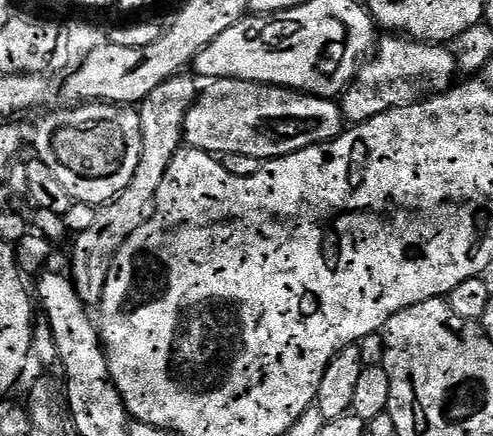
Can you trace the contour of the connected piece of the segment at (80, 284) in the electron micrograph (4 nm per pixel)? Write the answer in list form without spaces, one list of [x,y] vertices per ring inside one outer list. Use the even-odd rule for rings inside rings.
[[[182,72],[168,78],[155,92],[151,92],[139,104],[139,128],[141,129],[141,151],[139,165],[135,167],[135,176],[122,194],[97,211],[91,228],[72,239],[73,251],[69,254],[69,270],[73,287],[86,308],[97,308],[101,305],[103,288],[107,288],[107,276],[111,264],[123,248],[123,244],[132,236],[149,217],[156,201],[163,176],[171,168],[178,150],[185,141],[185,117],[199,93],[199,82],[192,73]],[[198,85],[198,86],[197,86]]]

